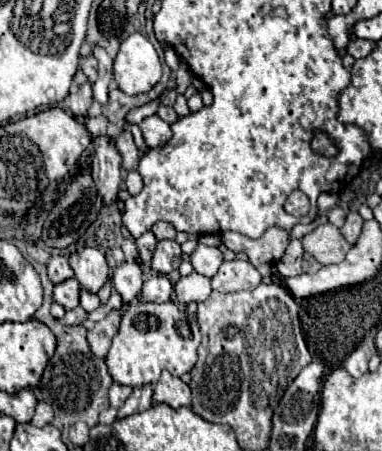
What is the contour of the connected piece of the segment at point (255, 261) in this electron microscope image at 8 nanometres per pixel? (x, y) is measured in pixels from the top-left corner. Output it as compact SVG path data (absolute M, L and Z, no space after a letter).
M271 226L257 240L247 238L239 232L223 232L221 240L229 250L233 250L235 254L245 254L253 266L259 266L259 264L279 262L279 256L285 254L285 250L291 242L291 236L289 236L289 230Z

